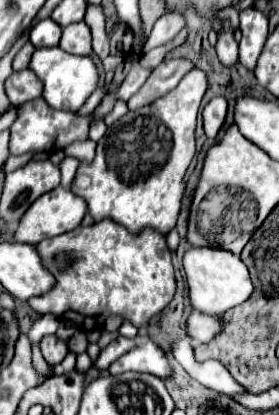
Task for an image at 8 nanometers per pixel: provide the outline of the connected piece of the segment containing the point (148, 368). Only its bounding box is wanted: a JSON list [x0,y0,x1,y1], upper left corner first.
[109,341,173,379]

